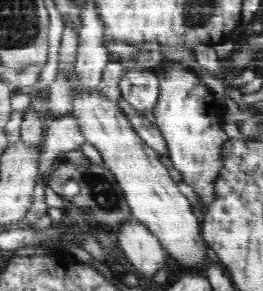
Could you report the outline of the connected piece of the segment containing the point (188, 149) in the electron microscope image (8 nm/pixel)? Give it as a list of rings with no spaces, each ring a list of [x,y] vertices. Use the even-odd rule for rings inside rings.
[[[170,64],[158,79],[160,92],[152,112],[174,166],[172,173],[193,189],[204,209],[211,207],[218,199],[216,181],[221,176],[223,150],[230,139],[219,126],[215,126],[217,114],[207,112],[212,93],[186,64]]]

